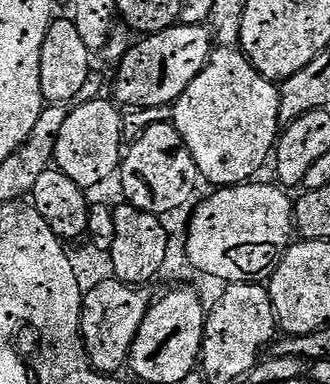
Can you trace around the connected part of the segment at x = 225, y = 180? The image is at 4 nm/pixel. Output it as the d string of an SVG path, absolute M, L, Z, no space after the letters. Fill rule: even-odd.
M236 46L214 50L199 77L172 104L172 111L171 122L187 145L198 176L217 189L250 182L268 159L270 162L282 126L278 84L260 75Z

